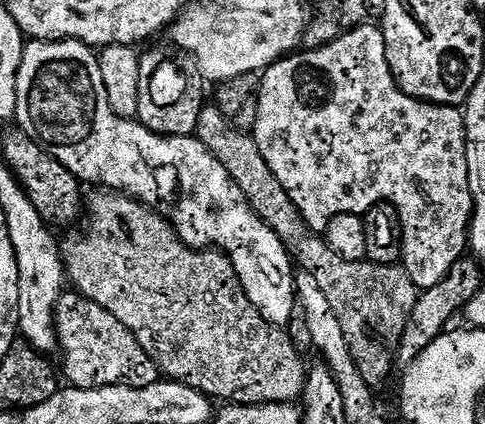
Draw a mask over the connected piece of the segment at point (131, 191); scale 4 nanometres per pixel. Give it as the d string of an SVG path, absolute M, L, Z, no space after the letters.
M75 39L27 42L24 53L22 54L20 73L16 79L16 97L18 98L17 126L24 134L34 139L60 165L66 166L83 184L99 183L97 185L99 188L111 193L128 195L131 199L137 199L139 203L144 204L146 207L151 207L153 211L157 211L160 215L163 215L166 211L174 211L176 215L172 215L172 217L178 219L178 223L174 227L180 227L180 234L178 236L189 247L195 249L217 249L226 254L236 269L236 277L240 277L240 281L244 285L244 293L248 293L248 301L252 301L252 305L256 305L259 313L273 327L285 328L289 324L292 317L292 309L296 306L296 292L294 290L295 268L292 266L291 257L286 251L286 246L280 241L280 237L276 237L276 233L272 229L268 229L268 225L264 225L264 221L260 221L257 213L250 208L250 203L244 197L244 193L240 193L240 185L236 185L236 181L232 181L228 169L224 169L224 165L220 165L220 161L216 161L216 157L199 139L188 135L184 137L157 135L133 119L116 117L116 113L112 113L112 105L108 105L108 89L104 89L104 77L100 77L98 55L91 48L87 47L85 43L81 43Z

